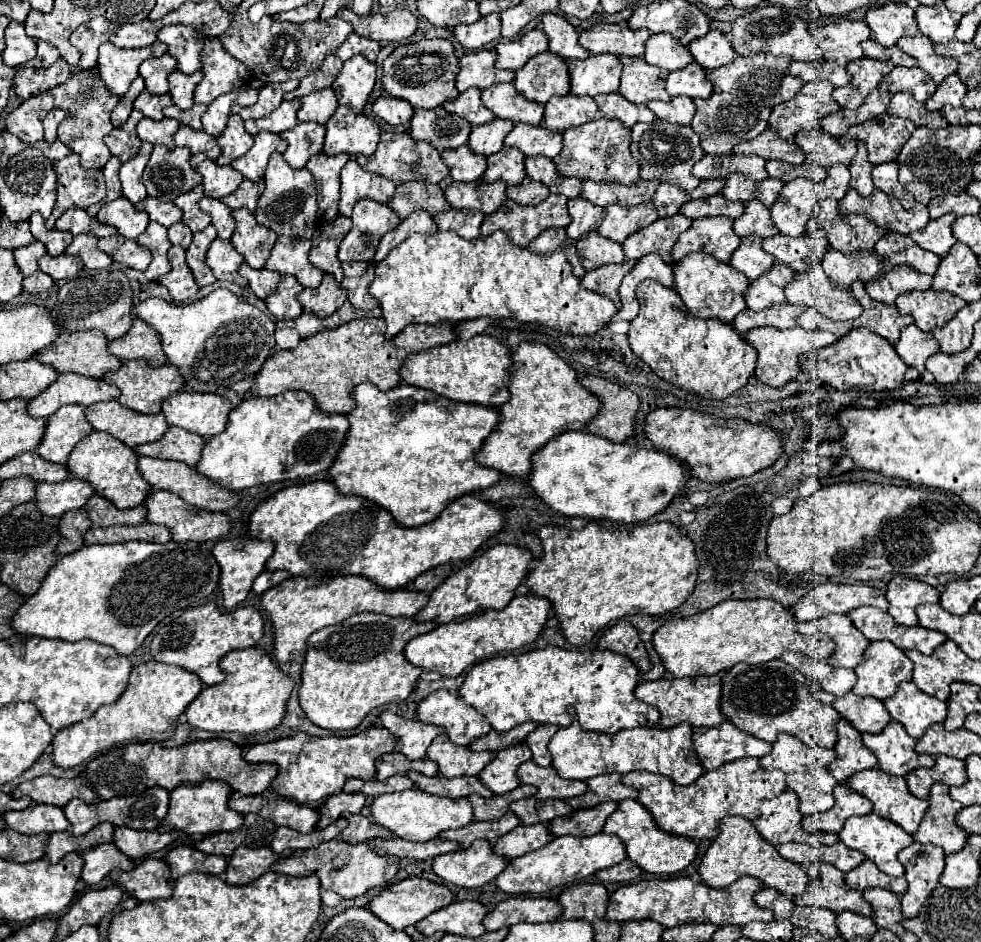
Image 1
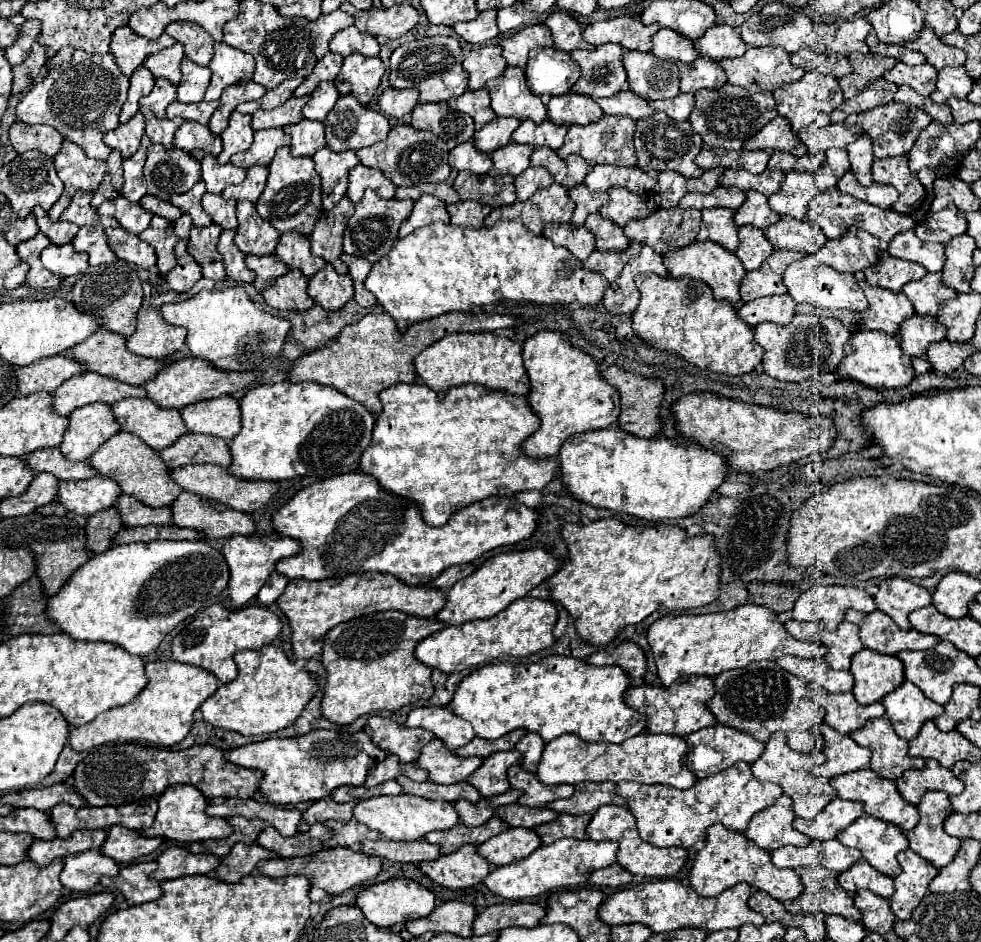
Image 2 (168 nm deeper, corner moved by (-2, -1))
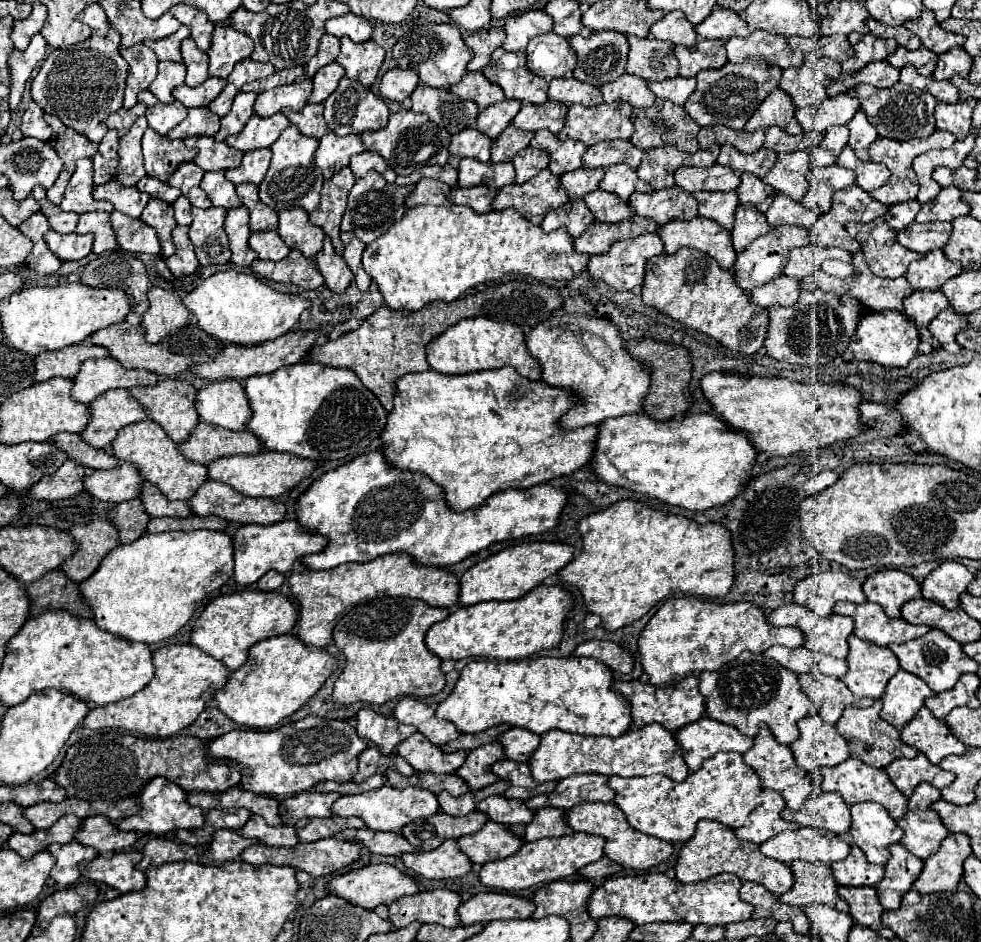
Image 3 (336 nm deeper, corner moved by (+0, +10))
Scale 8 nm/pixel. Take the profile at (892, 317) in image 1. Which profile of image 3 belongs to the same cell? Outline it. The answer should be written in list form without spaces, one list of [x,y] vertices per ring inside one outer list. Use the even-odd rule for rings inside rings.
[[[862,253],[854,255],[854,267],[860,273],[858,279],[834,279],[828,275],[822,279],[822,273],[818,271],[816,281],[824,291],[856,297],[862,303],[862,307],[872,313],[880,313],[886,309],[894,309],[894,311],[904,309],[902,307],[904,297],[908,297],[914,291],[906,281],[906,277],[898,277],[898,279],[876,277],[868,269]]]

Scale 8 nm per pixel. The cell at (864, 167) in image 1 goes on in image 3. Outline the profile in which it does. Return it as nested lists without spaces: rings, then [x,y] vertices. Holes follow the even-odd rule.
[[[860,109],[854,119],[848,123],[848,129],[850,129],[850,141],[848,145],[852,147],[854,155],[860,159],[860,161],[866,161],[868,159],[868,147],[872,141],[876,141],[878,133],[876,129],[868,123],[864,111]]]

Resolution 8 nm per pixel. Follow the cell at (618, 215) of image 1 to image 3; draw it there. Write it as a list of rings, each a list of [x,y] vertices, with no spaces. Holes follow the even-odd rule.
[[[610,165],[610,169],[606,169],[604,179],[600,181],[600,189],[618,195],[620,201],[628,201],[628,197],[636,191],[636,181],[638,175],[628,165]]]

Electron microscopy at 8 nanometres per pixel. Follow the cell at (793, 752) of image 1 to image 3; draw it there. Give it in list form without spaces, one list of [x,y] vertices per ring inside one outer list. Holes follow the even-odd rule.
[[[762,725],[762,731],[754,737],[752,749],[744,753],[744,761],[746,761],[746,765],[750,765],[756,773],[760,773],[760,777],[762,777],[762,781],[764,781],[764,787],[770,787],[770,789],[778,791],[778,793],[784,797],[786,807],[790,807],[790,809],[794,809],[794,811],[800,809],[810,797],[814,797],[816,793],[822,791],[822,789],[814,783],[812,775],[796,765],[796,759],[794,759],[790,747],[786,747],[786,745],[782,745],[782,743],[778,743],[778,741],[774,739],[774,735],[770,733],[768,725]]]

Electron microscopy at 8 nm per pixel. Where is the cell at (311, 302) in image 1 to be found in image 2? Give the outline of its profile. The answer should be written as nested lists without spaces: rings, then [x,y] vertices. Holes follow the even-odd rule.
[[[326,264],[316,276],[310,278],[308,294],[326,310],[340,310],[354,296],[352,278],[348,274],[338,274],[332,264]]]

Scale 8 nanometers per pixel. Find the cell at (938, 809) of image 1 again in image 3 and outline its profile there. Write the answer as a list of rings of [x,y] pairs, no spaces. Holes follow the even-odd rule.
[[[918,785],[908,801],[908,813],[898,821],[898,827],[904,831],[900,843],[922,861],[938,851],[940,843],[950,835],[938,813],[932,809],[932,803],[938,799],[940,791],[934,785]]]

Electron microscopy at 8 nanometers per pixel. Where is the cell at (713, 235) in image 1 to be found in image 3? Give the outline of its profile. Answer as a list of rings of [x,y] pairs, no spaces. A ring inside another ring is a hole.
[[[698,191],[696,195],[698,201],[698,215],[712,219],[720,223],[724,229],[732,229],[734,223],[734,211],[738,207],[738,197],[734,191],[730,193],[708,193],[708,191]]]

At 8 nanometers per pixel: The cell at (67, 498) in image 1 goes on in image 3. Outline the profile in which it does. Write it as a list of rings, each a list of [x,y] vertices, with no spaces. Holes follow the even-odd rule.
[[[122,463],[118,467],[106,471],[92,471],[82,477],[84,491],[90,493],[98,501],[122,503],[138,497],[138,485],[142,485],[142,477],[130,463]]]

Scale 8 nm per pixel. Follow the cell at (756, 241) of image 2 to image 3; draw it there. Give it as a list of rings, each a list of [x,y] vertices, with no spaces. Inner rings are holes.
[[[738,205],[734,229],[730,231],[736,253],[742,253],[754,239],[766,235],[770,229],[772,227],[768,225],[766,217],[762,213],[758,213],[752,205],[750,207],[748,205]]]

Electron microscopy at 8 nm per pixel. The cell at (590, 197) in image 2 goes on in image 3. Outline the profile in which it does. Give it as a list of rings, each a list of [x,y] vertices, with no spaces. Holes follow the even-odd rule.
[[[576,169],[576,171],[568,171],[560,177],[562,185],[568,191],[570,201],[580,201],[584,199],[586,193],[592,193],[598,189],[598,183],[602,181],[604,171],[602,169]]]

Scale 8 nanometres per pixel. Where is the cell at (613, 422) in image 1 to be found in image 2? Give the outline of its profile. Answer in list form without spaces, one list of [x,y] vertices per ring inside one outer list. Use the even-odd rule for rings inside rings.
[[[610,366],[604,372],[604,378],[620,392],[622,396],[622,414],[618,420],[618,426],[634,436],[640,438],[652,438],[658,436],[662,430],[662,420],[660,420],[660,404],[664,398],[664,382],[660,378],[646,378],[634,372],[626,372],[620,366]]]

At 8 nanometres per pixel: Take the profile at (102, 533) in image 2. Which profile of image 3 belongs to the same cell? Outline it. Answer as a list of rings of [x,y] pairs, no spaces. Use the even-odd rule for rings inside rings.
[[[138,499],[122,501],[106,511],[106,519],[118,529],[118,541],[120,543],[132,543],[134,539],[142,537],[146,533],[146,521],[148,515],[142,509],[142,503]]]

